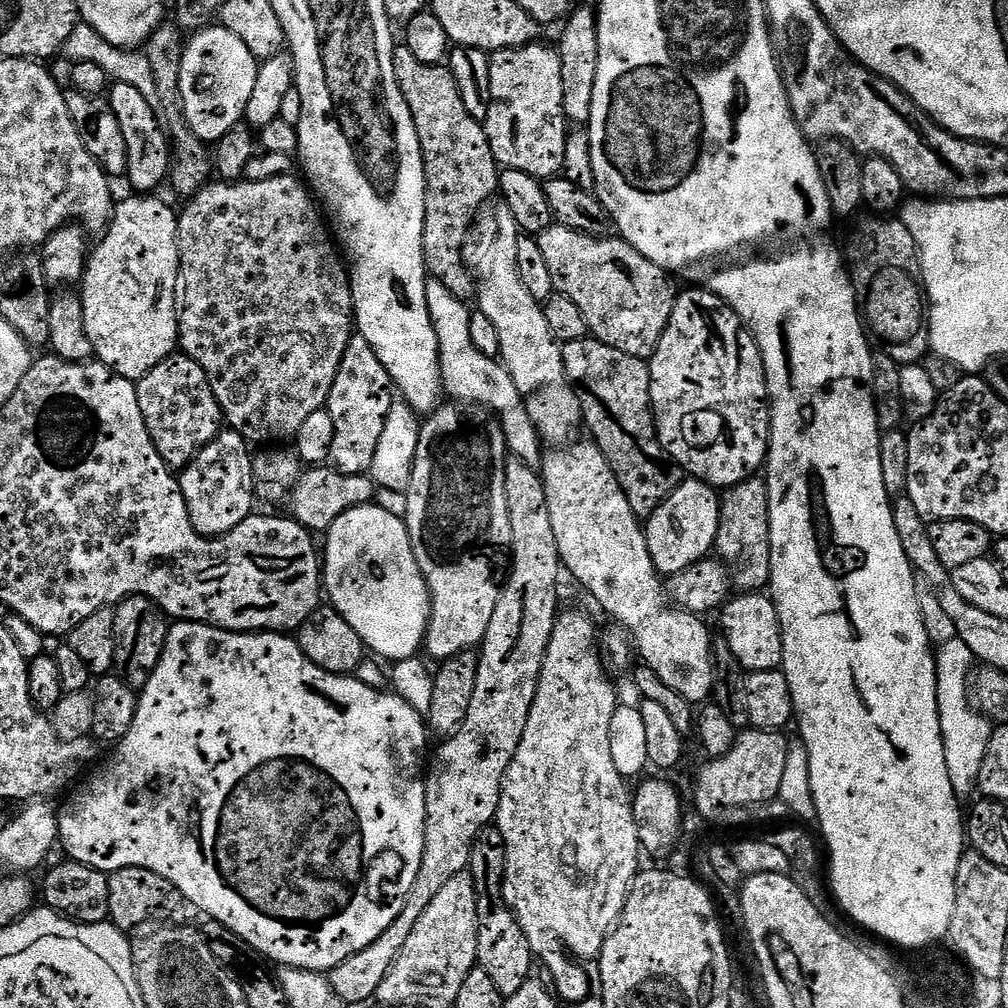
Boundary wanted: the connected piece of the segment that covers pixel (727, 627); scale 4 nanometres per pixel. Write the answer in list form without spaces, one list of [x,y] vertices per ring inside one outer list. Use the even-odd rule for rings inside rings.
[[[756,590],[749,591],[747,594],[733,595],[723,605],[719,616],[720,624],[724,627],[721,628],[722,634],[728,643],[727,651],[732,652],[733,658],[731,657],[731,659],[741,669],[744,667],[743,671],[745,673],[771,672],[783,665],[784,643],[782,642],[782,630],[780,629],[778,610],[771,595],[761,594]]]

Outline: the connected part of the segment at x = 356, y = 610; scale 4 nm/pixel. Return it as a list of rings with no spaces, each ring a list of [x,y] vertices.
[[[375,503],[351,508],[342,518],[338,518],[328,529],[328,545],[322,548],[322,584],[331,607],[354,626],[354,630],[364,639],[365,645],[377,652],[377,657],[385,656],[388,662],[411,660],[421,651],[424,636],[428,633],[428,615],[432,613],[432,599],[424,581],[422,570],[414,558],[408,525],[392,512],[376,508]]]

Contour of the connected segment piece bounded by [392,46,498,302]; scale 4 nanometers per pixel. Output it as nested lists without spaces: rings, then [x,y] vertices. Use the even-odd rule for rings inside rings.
[[[403,46],[397,47],[392,54],[394,78],[410,106],[418,142],[424,159],[426,178],[426,218],[424,219],[424,267],[431,279],[442,282],[454,298],[468,302],[477,295],[478,284],[467,264],[464,263],[464,240],[476,219],[476,212],[493,199],[498,192],[498,165],[490,150],[488,135],[484,133],[483,123],[475,120],[462,102],[458,82],[454,82],[451,71],[438,64],[423,64]]]

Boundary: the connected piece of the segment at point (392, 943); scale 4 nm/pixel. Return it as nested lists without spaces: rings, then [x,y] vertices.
[[[512,458],[504,466],[504,485],[512,527],[510,575],[500,593],[494,618],[490,618],[490,626],[478,652],[474,698],[470,698],[470,710],[460,729],[441,743],[444,745],[437,750],[436,761],[433,764],[431,761],[431,771],[433,768],[436,773],[427,777],[424,786],[428,817],[424,823],[422,866],[418,870],[418,878],[414,878],[414,886],[410,886],[410,894],[404,900],[402,914],[398,914],[398,918],[394,918],[394,922],[390,922],[390,926],[382,930],[379,938],[370,942],[370,946],[366,946],[366,950],[350,954],[346,962],[334,966],[332,971],[327,973],[328,981],[334,986],[334,994],[342,997],[348,1006],[360,1004],[363,1000],[371,1001],[375,997],[378,986],[382,986],[382,978],[386,978],[390,966],[394,966],[394,958],[398,958],[402,946],[406,946],[410,930],[414,930],[418,918],[426,914],[426,906],[434,902],[438,890],[442,890],[442,886],[446,886],[446,882],[450,882],[454,874],[468,868],[468,860],[472,856],[472,843],[476,841],[481,830],[489,827],[496,819],[496,811],[500,805],[500,784],[518,750],[518,742],[522,742],[530,706],[536,697],[542,662],[558,615],[556,583],[560,580],[560,572],[562,576],[562,565],[558,554],[558,542],[554,538],[554,526],[550,526],[550,510],[546,506],[543,475],[537,469],[526,466],[526,462]]]

